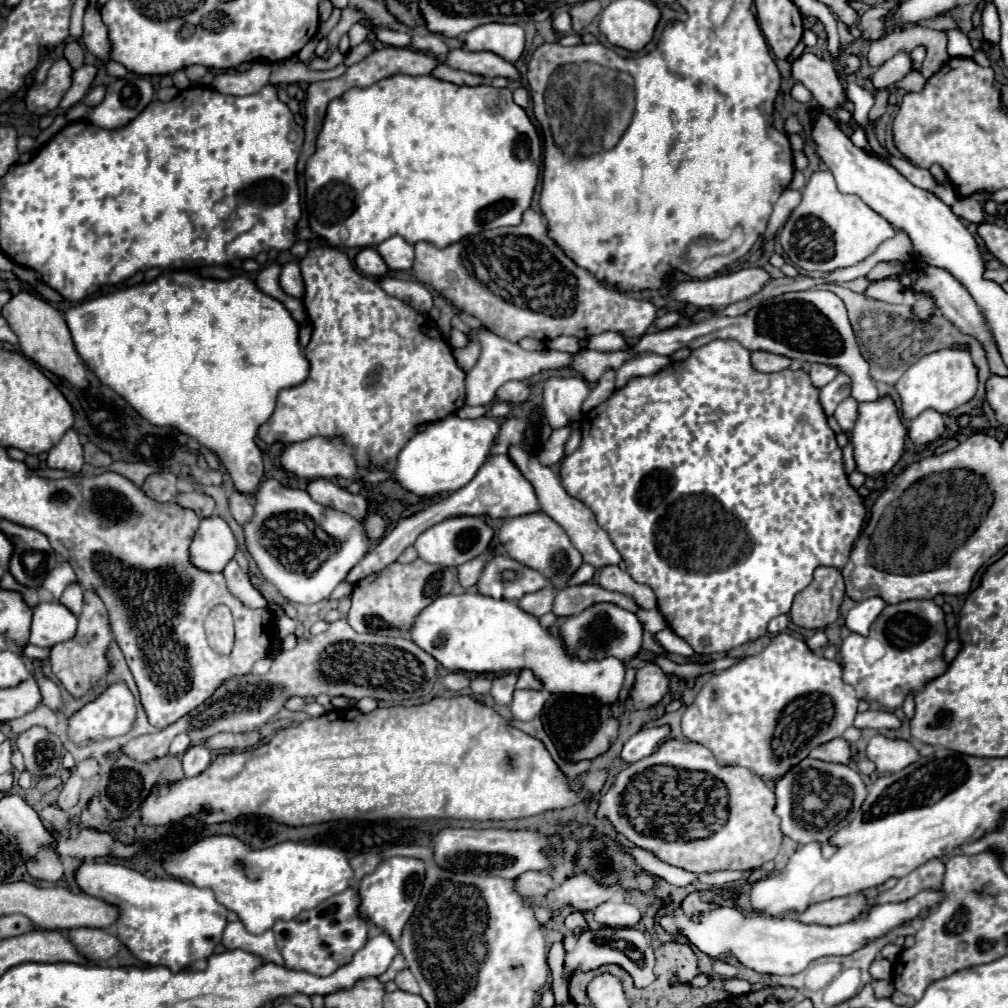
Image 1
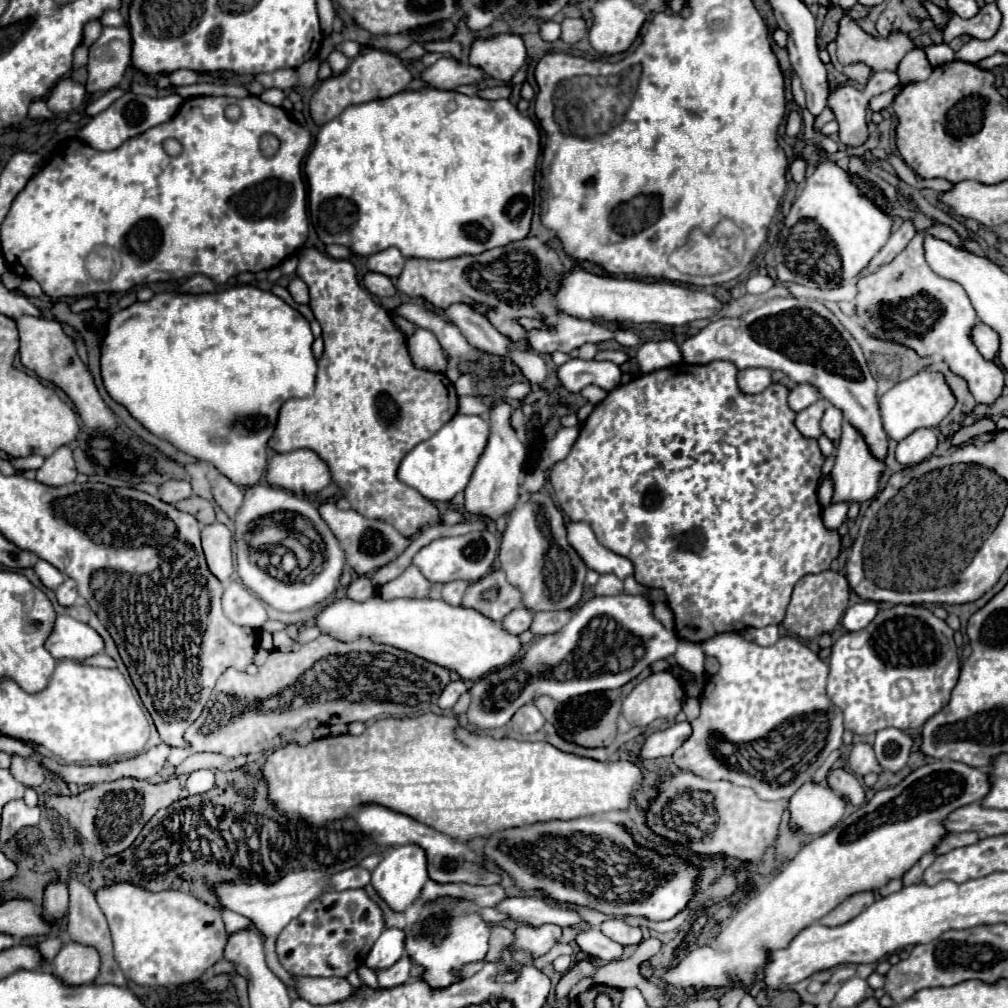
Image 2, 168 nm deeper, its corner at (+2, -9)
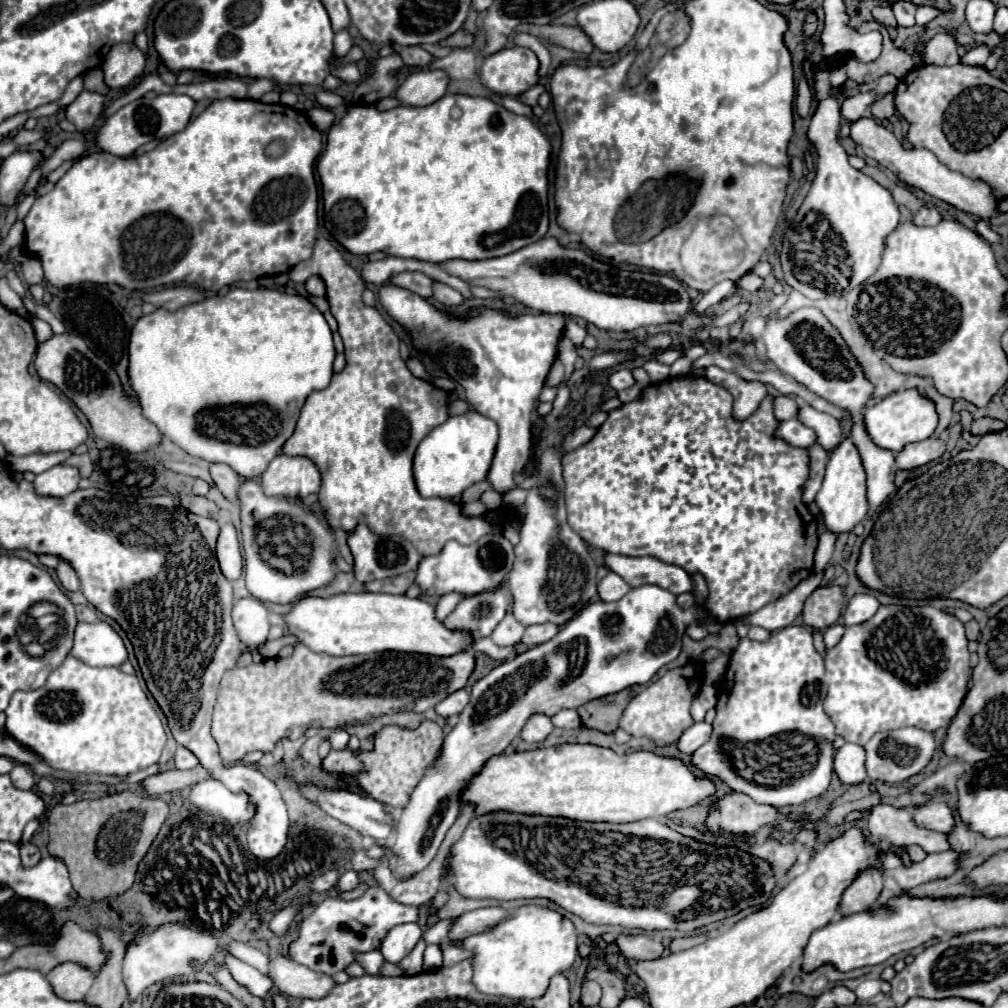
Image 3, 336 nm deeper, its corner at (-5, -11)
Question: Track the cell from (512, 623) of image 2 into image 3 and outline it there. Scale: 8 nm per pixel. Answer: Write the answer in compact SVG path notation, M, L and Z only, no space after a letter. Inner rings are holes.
M508 613L508 615L496 625L496 629L492 631L490 639L492 639L496 645L500 645L500 647L510 647L510 645L520 643L524 629L526 629L526 627L520 625L520 623L514 619L512 613Z

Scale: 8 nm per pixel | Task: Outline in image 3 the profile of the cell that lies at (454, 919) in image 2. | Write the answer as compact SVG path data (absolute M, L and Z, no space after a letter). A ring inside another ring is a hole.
M450 943L450 945L446 945L446 947L442 949L442 953L444 953L444 967L456 965L458 961L464 961L464 959L468 959L468 957L472 955L470 951L462 949L460 943Z

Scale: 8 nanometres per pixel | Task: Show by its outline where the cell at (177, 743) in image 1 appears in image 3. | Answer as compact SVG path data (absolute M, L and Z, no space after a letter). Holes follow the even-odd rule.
M178 747L176 749L176 757L174 757L176 769L192 769L198 765L198 759L192 751L188 751L186 747Z

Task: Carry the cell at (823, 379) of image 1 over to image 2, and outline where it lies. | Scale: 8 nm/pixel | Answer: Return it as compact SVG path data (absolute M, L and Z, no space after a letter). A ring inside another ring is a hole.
M797 385L789 393L789 407L793 411L801 411L801 409L813 405L817 399L819 399L819 393L817 393L817 389L813 389L813 385Z

